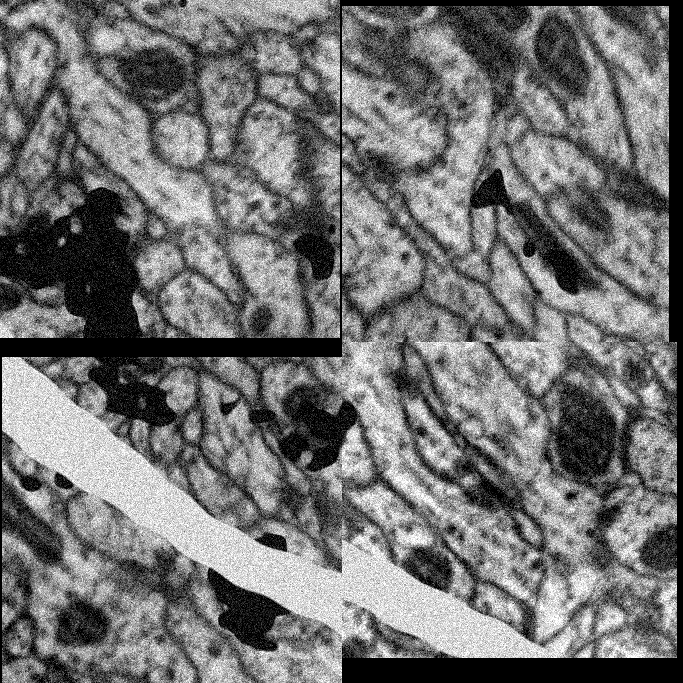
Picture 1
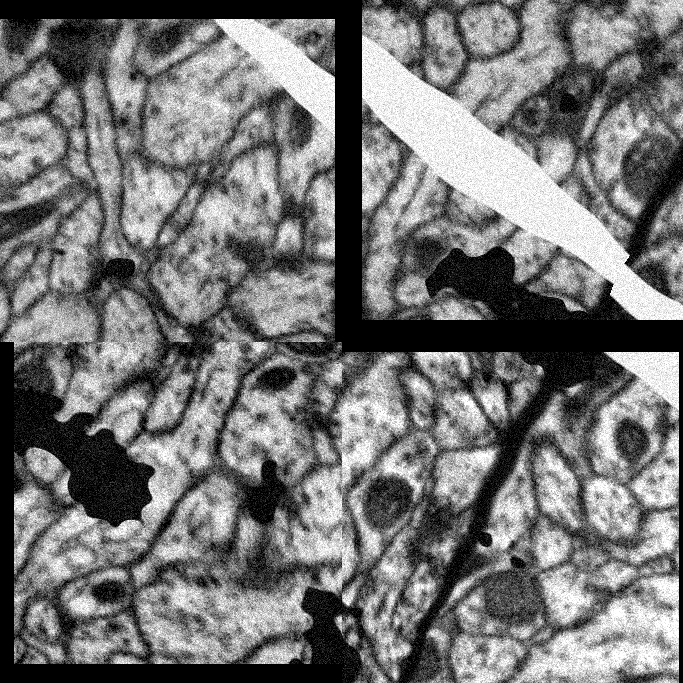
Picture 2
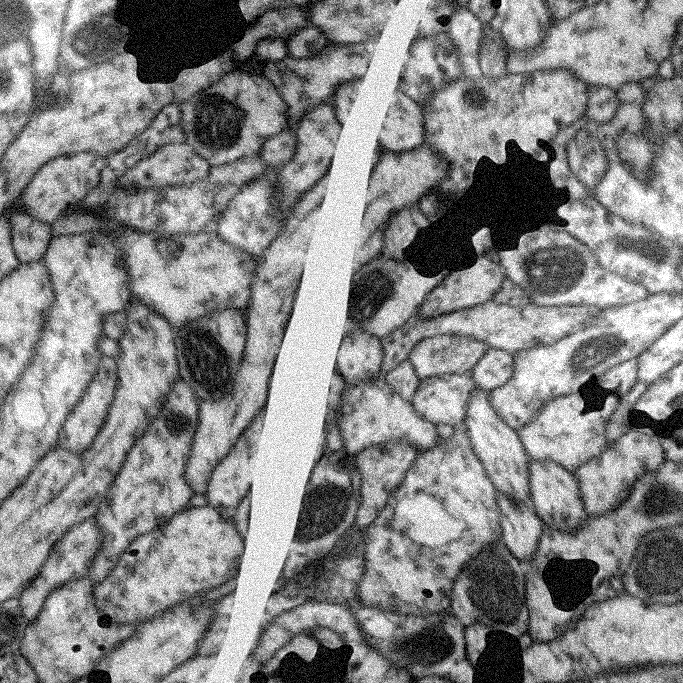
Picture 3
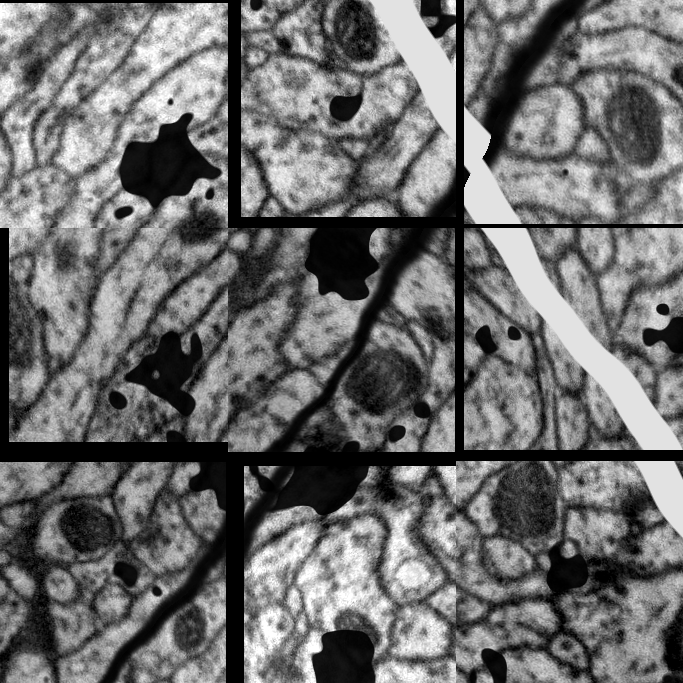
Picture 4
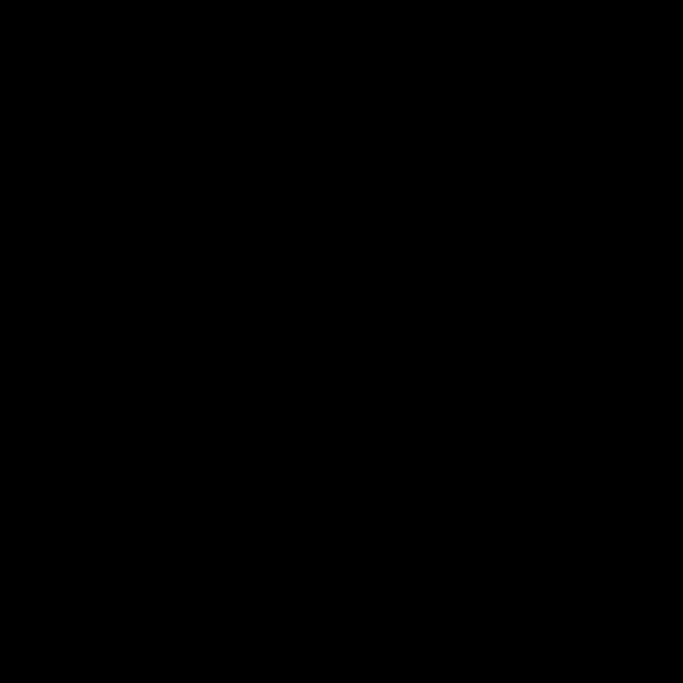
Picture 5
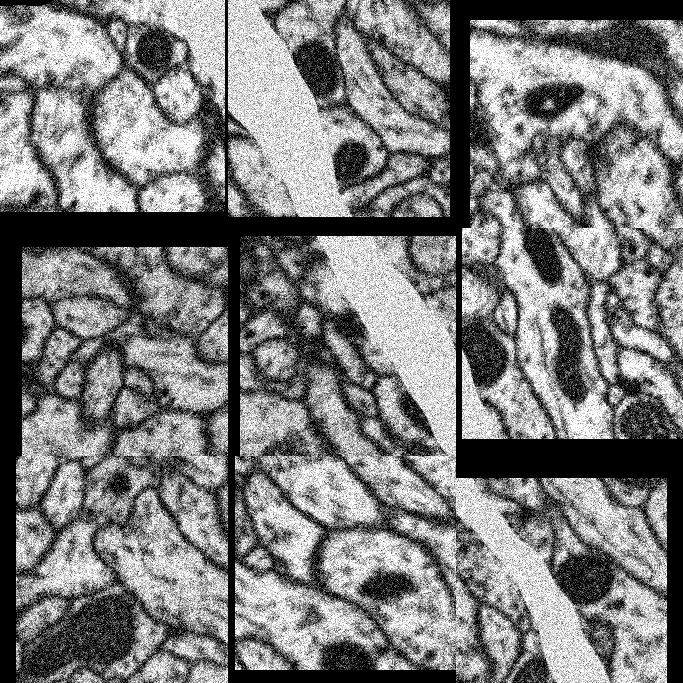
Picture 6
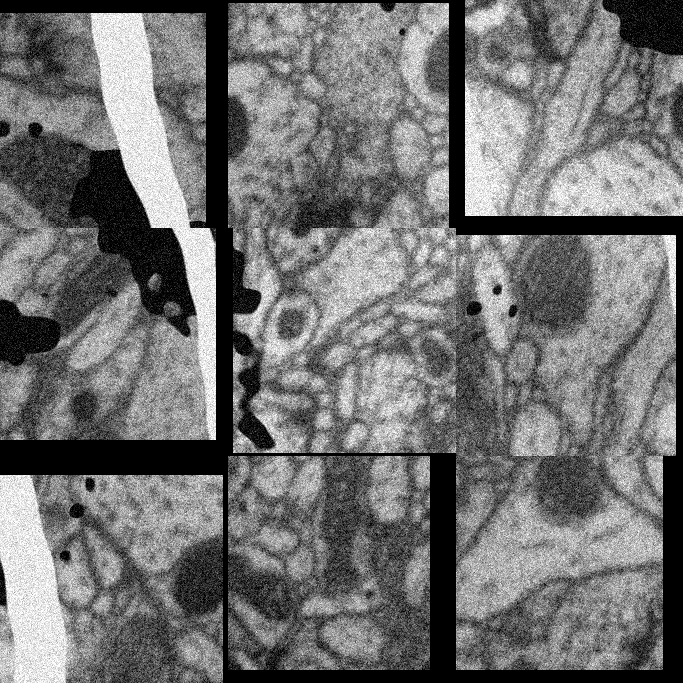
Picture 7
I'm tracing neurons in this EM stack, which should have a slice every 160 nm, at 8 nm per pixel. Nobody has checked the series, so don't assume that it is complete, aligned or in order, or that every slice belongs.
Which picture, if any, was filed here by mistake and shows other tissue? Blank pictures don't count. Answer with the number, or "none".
7

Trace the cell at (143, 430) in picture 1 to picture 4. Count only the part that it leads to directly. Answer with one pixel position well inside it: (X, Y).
(473, 254)

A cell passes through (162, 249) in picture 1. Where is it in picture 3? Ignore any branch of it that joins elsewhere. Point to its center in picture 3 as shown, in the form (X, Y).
(408, 234)

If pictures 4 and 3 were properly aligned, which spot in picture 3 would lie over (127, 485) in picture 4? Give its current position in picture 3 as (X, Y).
(25, 582)

